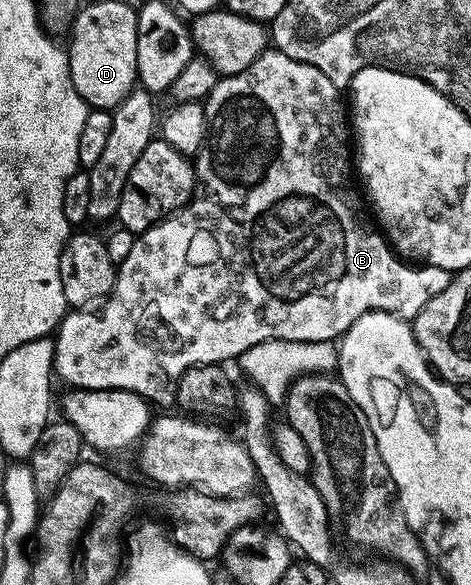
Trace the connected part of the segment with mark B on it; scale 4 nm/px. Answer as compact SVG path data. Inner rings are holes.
M266 51L266 52L263 52L263 53L261 53L261 54L260 54L260 55L259 55L259 59L255 59L255 63L251 63L251 67L247 67L247 71L239 71L239 72L238 72L238 73L236 73L236 74L235 74L235 75L231 75L231 76L230 76L230 77L221 77L221 78L220 78L220 80L218 80L218 82L217 82L217 85L216 85L216 86L215 86L215 87L214 87L214 88L213 88L213 90L212 90L212 91L211 91L211 92L210 92L210 93L209 93L209 96L208 96L208 97L206 97L206 98L205 98L205 100L204 100L204 102L203 102L203 104L204 104L204 107L205 107L205 118L206 118L206 119L207 119L207 127L208 127L208 128L209 128L209 131L208 131L208 134L207 134L207 136L206 136L206 138L205 138L205 146L203 146L203 148L202 148L202 149L201 149L201 151L200 151L200 153L198 153L198 154L197 154L197 156L196 156L196 158L195 158L195 172L196 172L196 175L197 175L197 187L196 187L196 190L195 190L195 192L194 192L194 194L193 194L193 199L192 199L192 201L190 201L190 202L189 202L189 204L187 204L187 205L185 205L185 206L183 206L183 207L182 207L182 209L181 209L181 210L179 210L179 212L177 212L177 213L172 213L172 215L170 215L170 216L169 216L169 217L167 217L167 218L165 218L165 220L164 220L164 221L162 221L162 222L161 222L161 224L159 224L159 225L152 225L152 227L151 227L151 228L149 228L149 229L148 229L148 231L147 231L147 232L146 232L146 233L138 233L138 234L136 234L136 236L134 236L134 238L133 238L133 246L132 246L132 247L131 247L131 255L127 255L127 259L123 259L123 260L122 260L122 261L120 261L120 263L119 263L119 264L118 264L118 265L117 265L117 282L116 282L116 283L115 283L115 284L114 284L114 285L113 285L113 289L112 289L112 291L111 291L111 292L109 292L109 295L108 295L108 297L106 297L106 298L105 298L105 300L104 300L104 302L103 302L103 304L102 304L102 305L101 305L101 306L100 306L100 309L101 309L101 308L102 308L102 309L101 309L101 317L100 317L100 315L99 315L99 314L97 314L97 313L93 313L93 312L97 312L97 311L69 311L69 312L66 312L66 314L65 314L65 317L64 317L64 319L63 319L63 320L61 320L61 324L60 324L60 325L58 325L58 326L57 326L57 328L56 328L56 330L55 330L55 340L56 340L56 349L55 349L55 351L54 351L54 359L53 359L53 368L54 368L54 370L55 370L55 373L56 373L56 376L57 376L57 377L58 377L58 378L59 378L59 376L61 376L61 377L62 377L62 379L63 379L63 380L65 380L65 381L67 381L67 382L68 382L68 383L67 383L67 385L68 385L68 386L71 386L71 387L72 387L72 388L75 388L75 389L126 389L126 390L127 390L127 391L131 391L131 392L132 392L132 393L137 393L137 394L139 394L139 396L141 396L141 397L143 397L143 398L145 398L145 400L146 400L146 401L148 401L148 402L150 402L150 403L152 403L152 404L153 404L153 405L154 405L154 406L157 406L157 405L169 405L169 404L170 404L170 405L171 405L171 406L172 406L172 405L173 405L173 404L174 404L174 401L175 401L175 382L176 382L176 380L177 380L177 378L179 378L179 377L182 377L182 375L184 375L184 373L185 373L185 371L186 371L186 370L187 370L187 369L190 369L190 368L191 368L191 367L192 367L192 366L193 366L193 365L215 365L215 364L218 364L218 363L229 363L229 360L231 360L231 359L232 359L232 357L233 357L233 360L234 360L234 359L237 359L237 358L240 358L240 355L241 355L241 353L242 353L242 352L243 352L243 351L247 351L247 347L255 347L255 343L263 343L263 342L264 342L264 341L332 341L332 342L336 342L336 341L337 341L337 340L338 340L338 339L340 339L340 338L342 338L342 337L344 337L344 335L345 335L345 332L347 332L347 331L348 331L348 330L349 330L349 328L350 328L350 327L351 327L351 323L355 323L355 319L359 319L359 318L360 318L360 317L362 317L362 315L363 315L363 314L364 314L364 313L375 313L375 312L379 312L379 313L394 313L394 315L396 315L396 316L397 316L397 317L404 317L404 318L406 318L406 319L412 319L412 318L414 318L414 317L416 317L416 316L417 316L417 312L419 312L419 311L420 311L420 309L422 309L422 307L424 307L424 306L425 306L425 305L426 305L426 304L427 304L427 302L429 302L429 300L430 300L430 299L431 299L431 298L432 298L432 297L434 297L434 296L435 296L435 295L439 295L439 291L443 291L443 290L444 290L444 289L446 289L446 288L447 288L447 287L448 287L448 285L449 285L449 282L450 282L450 280L451 280L451 273L450 273L450 272L449 272L449 271L447 271L447 270L444 270L444 269L442 269L442 268L441 268L441 267L435 267L435 266L431 266L431 265L424 265L424 264L422 264L422 265L421 265L421 266L420 266L420 267L418 267L418 266L417 266L417 265L416 265L416 264L413 264L413 263L406 263L406 262L405 262L405 261L404 261L404 260L402 260L402 258L401 258L401 257L399 257L399 256L397 256L397 255L395 255L395 253L394 253L394 250L393 250L393 249L392 249L392 248L391 248L391 246L390 246L390 244L389 244L389 242L388 242L388 241L387 241L387 240L386 240L386 238L385 238L385 237L384 237L384 236L382 236L382 234L381 234L381 233L380 233L380 232L379 232L379 229L378 229L378 226L377 226L377 225L376 225L376 224L374 224L374 222L373 222L373 221L372 221L372 220L371 220L371 217L370 217L370 215L369 215L369 217L368 217L368 215L367 215L367 214L365 214L365 209L364 209L364 207L363 207L363 206L361 206L361 197L360 197L360 195L359 195L359 194L357 194L357 189L356 189L356 187L355 187L355 186L353 186L353 179L354 179L354 180L355 180L355 165L354 165L354 162L353 162L353 161L352 161L352 160L351 160L351 155L350 155L350 159L349 159L349 145L350 145L350 149L351 149L351 121L350 121L350 118L349 118L349 117L348 117L348 116L347 116L347 105L346 105L346 102L345 102L345 105L344 105L344 103L343 103L343 102L341 102L341 96L343 96L343 93L342 93L342 90L340 90L340 89L337 89L337 87L336 87L336 86L335 86L335 85L334 85L334 84L333 84L333 83L331 83L331 80L330 80L330 79L327 79L327 77L326 77L326 75L323 75L323 73L322 73L322 71L319 71L319 69L318 69L318 68L317 68L317 67L315 67L315 66L309 66L309 65L308 65L308 64L307 64L307 63L303 63L303 62L296 62L296 61L295 61L295 59L289 59L289 58L288 58L288 57L287 57L287 55L285 55L285 54L283 54L283 53L281 53L281 52L278 52L278 51ZM161 321L162 321L162 323L163 323L163 324L165 324L165 325L166 325L166 327L167 327L167 328L169 328L169 329L170 329L170 331L171 331L171 332L173 332L173 333L174 333L174 335L175 335L175 336L177 336L177 337L168 337L168 335L167 335L167 334L165 334L165 333L161 333Z

